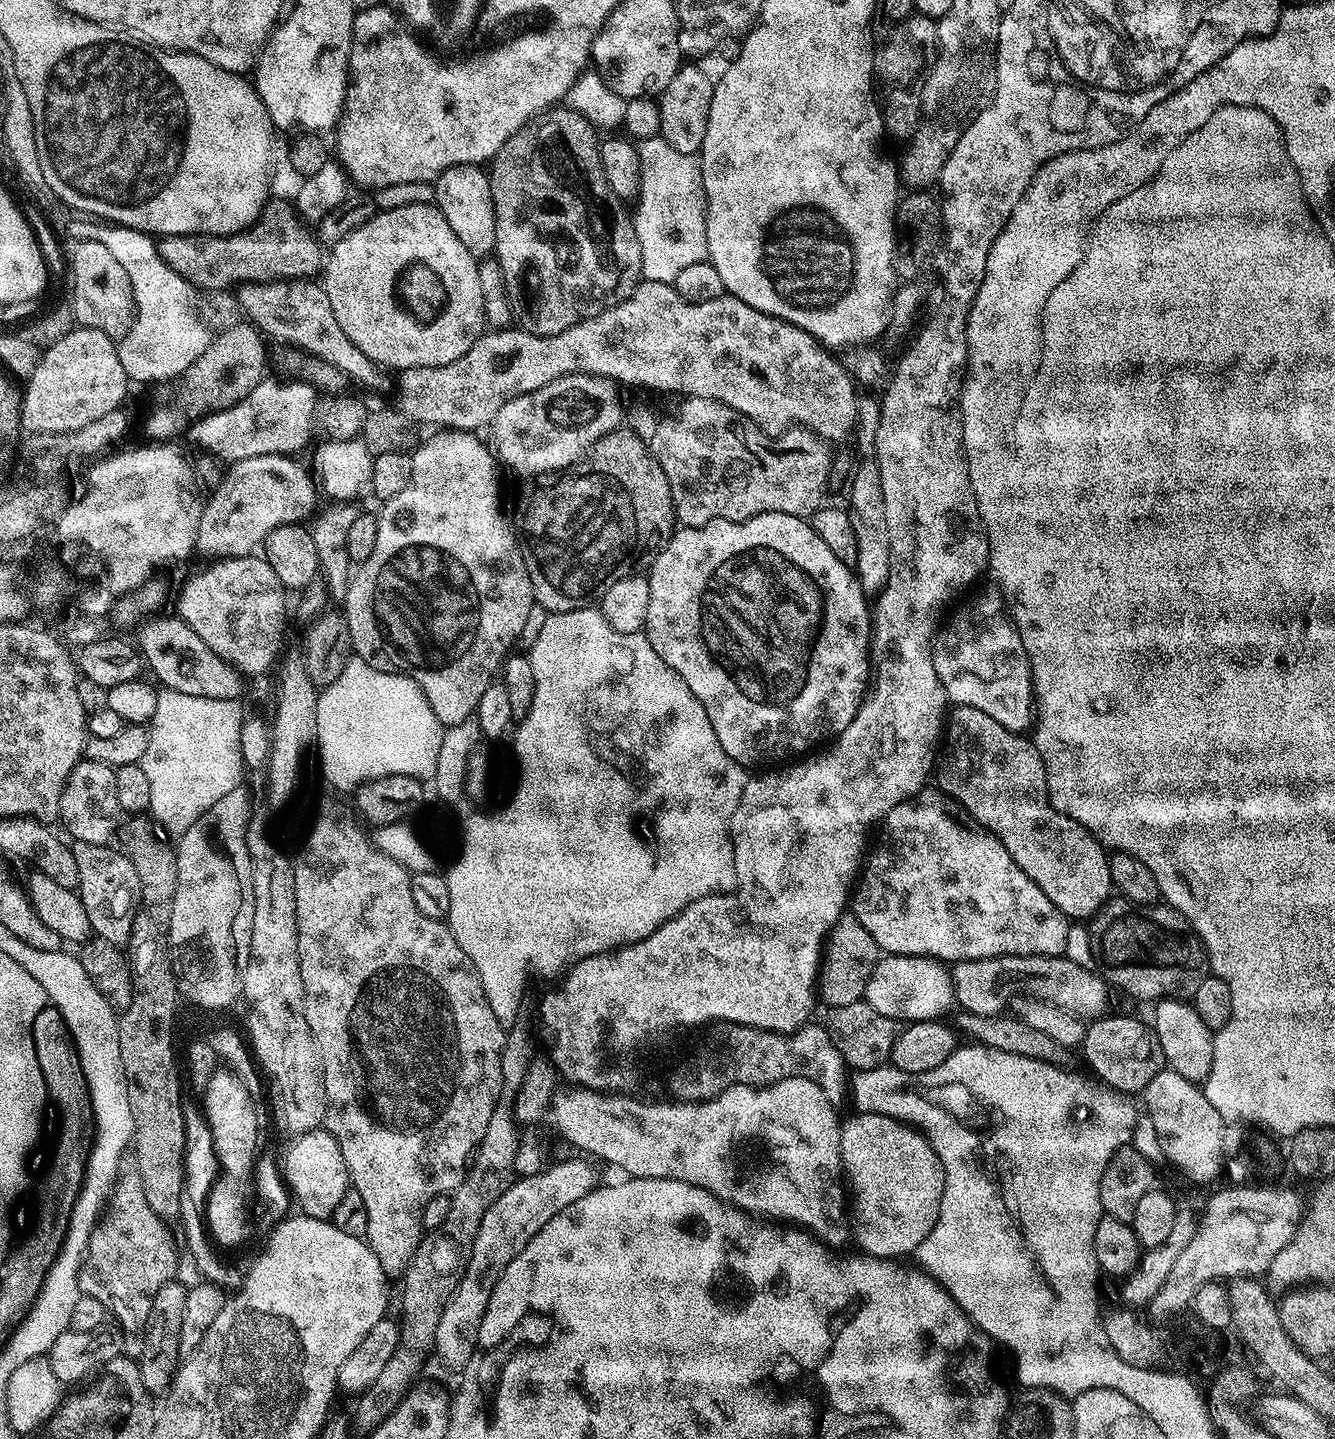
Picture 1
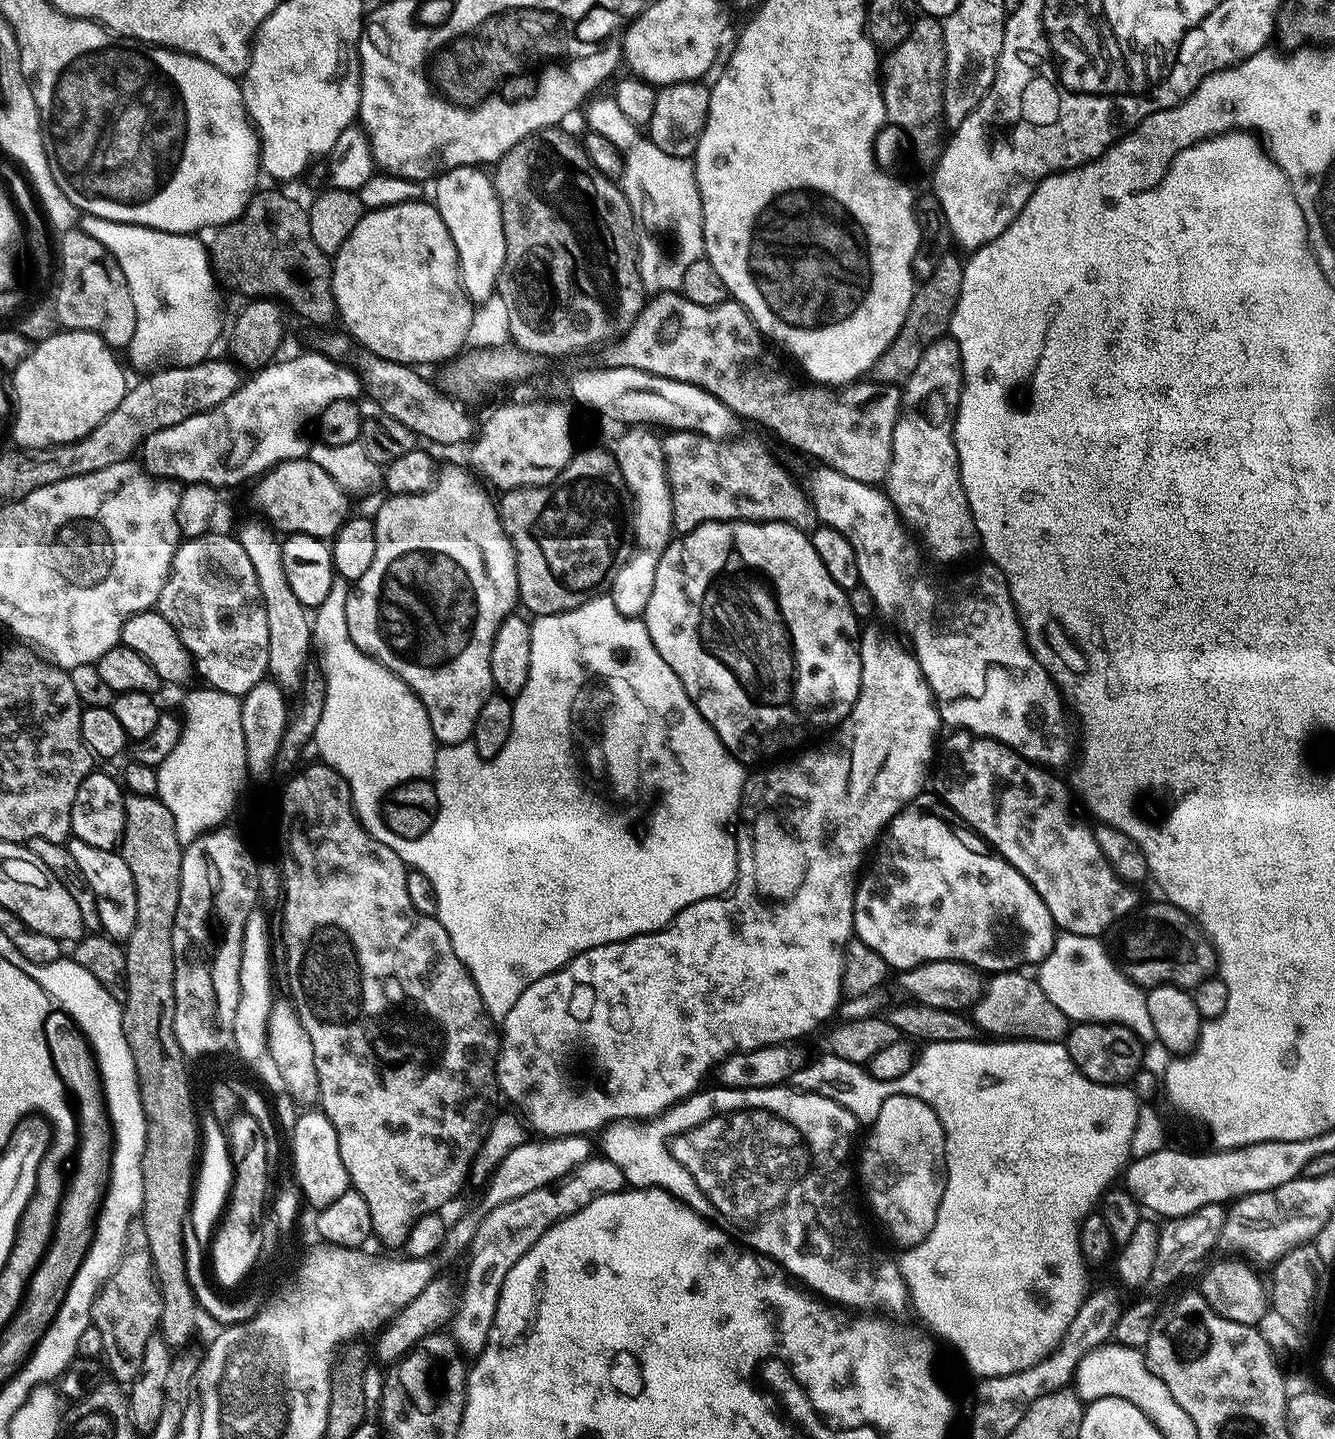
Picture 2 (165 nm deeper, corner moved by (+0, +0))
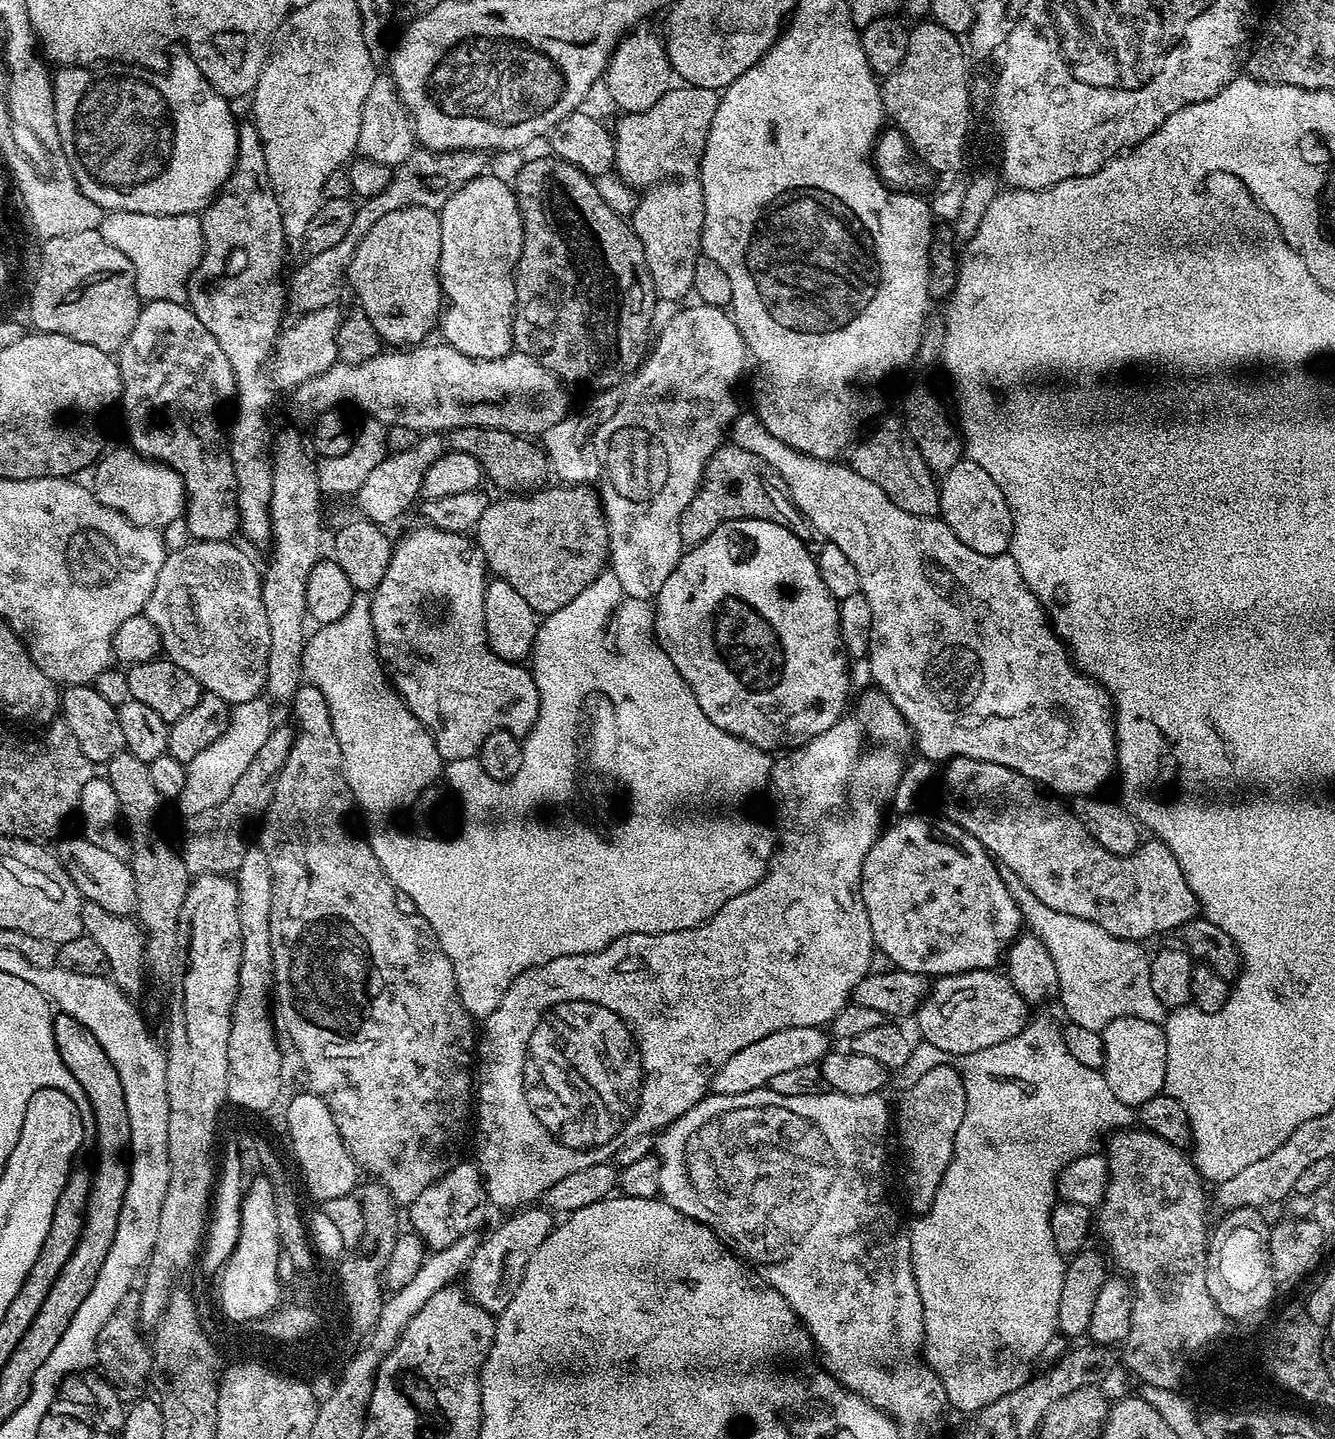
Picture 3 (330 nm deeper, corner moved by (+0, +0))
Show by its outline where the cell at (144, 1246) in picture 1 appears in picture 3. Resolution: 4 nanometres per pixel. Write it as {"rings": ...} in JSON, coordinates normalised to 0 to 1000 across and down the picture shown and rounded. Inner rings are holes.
{"rings":[[[101,897],[94,899],[94,902],[91,902],[91,905],[88,908],[88,910],[85,910],[85,913],[82,913],[82,916],[79,916],[79,919],[76,921],[76,924],[72,931],[72,944],[71,947],[74,949],[77,956],[82,959],[82,963],[88,967],[88,972],[92,974],[98,974],[106,969],[105,964],[110,962],[114,953],[114,938],[112,932],[108,932],[109,924],[105,919],[105,902]]]}

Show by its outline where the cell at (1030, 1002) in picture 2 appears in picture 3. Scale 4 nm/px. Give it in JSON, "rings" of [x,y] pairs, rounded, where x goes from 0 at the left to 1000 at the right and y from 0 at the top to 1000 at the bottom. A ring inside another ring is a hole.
{"rings":[[[733,673],[729,675],[718,675],[714,678],[703,679],[697,685],[694,694],[689,697],[689,700],[685,704],[685,710],[689,714],[691,725],[699,726],[702,732],[711,731],[715,735],[721,735],[730,732],[733,730],[739,730],[742,727],[748,727],[748,724],[754,724],[754,721],[760,721],[766,719],[766,716],[770,714],[771,696],[767,694],[766,690],[761,687],[754,678],[749,674]]]}

